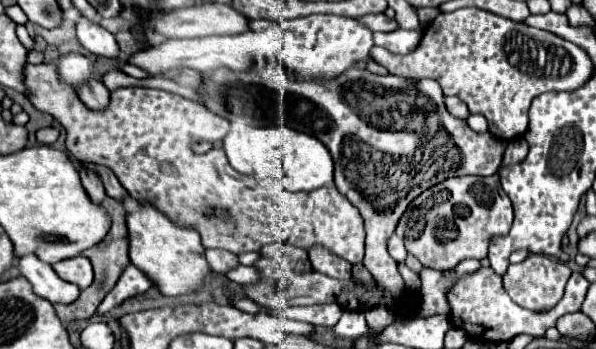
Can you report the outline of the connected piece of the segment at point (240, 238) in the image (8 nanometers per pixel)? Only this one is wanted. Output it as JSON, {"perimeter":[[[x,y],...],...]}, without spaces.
{"perimeter":[[[27,63],[23,67],[23,85],[27,99],[43,113],[53,115],[67,131],[67,151],[83,161],[83,163],[97,163],[109,167],[119,183],[127,189],[127,193],[137,199],[143,205],[153,205],[157,211],[165,213],[169,221],[181,227],[191,227],[201,235],[201,241],[207,249],[219,247],[227,249],[235,255],[249,253],[249,251],[261,251],[267,243],[289,243],[293,247],[301,247],[309,251],[315,245],[321,245],[329,249],[335,257],[341,257],[349,261],[351,265],[363,261],[363,221],[357,209],[335,189],[335,185],[327,185],[321,189],[315,189],[313,193],[291,193],[285,191],[277,181],[265,181],[257,177],[247,177],[237,173],[223,151],[211,149],[205,155],[197,155],[193,151],[193,143],[199,141],[219,141],[225,139],[225,135],[231,131],[231,125],[227,119],[211,113],[201,103],[189,101],[181,95],[159,91],[159,89],[143,89],[143,87],[129,87],[129,89],[117,89],[117,93],[111,93],[109,109],[103,113],[93,113],[91,109],[85,109],[85,105],[79,101],[75,93],[69,93],[65,85],[57,85],[57,73],[53,73],[53,65],[41,63],[31,65]]]}

